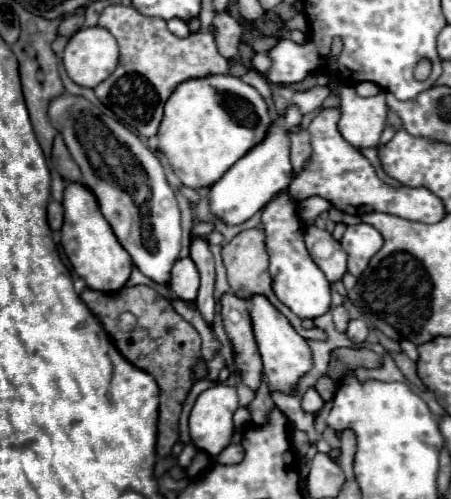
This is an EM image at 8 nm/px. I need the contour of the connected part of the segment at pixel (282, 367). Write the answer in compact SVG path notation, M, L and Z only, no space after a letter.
M252 295L246 301L248 301L248 311L250 311L250 319L252 319L256 345L258 345L258 351L262 355L262 363L264 363L264 375L266 375L268 391L270 393L274 393L274 391L292 393L298 379L306 371L312 369L310 347L308 347L306 339L302 339L294 331L294 327L288 323L288 319L268 299L264 299L262 295Z

